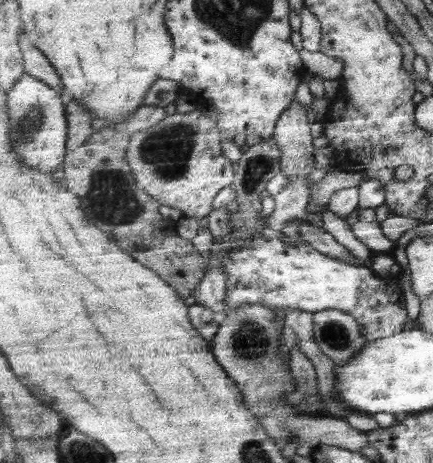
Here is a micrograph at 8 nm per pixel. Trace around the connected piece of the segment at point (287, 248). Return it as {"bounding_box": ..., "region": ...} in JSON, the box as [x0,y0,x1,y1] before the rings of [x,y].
{"bounding_box":[222,225,409,342],"region":[[[264,225],[249,248],[232,250],[222,258],[222,265],[228,273],[227,310],[246,304],[311,313],[346,310],[361,322],[368,342],[394,336],[409,327],[407,297],[400,280],[378,277],[370,266],[342,262],[316,250],[310,242],[290,240],[284,232]]]}

